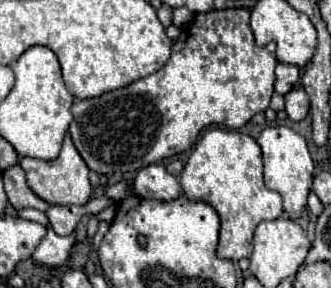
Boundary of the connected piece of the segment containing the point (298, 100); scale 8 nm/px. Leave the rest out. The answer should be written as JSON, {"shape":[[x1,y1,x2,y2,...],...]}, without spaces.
{"shape":[[302,87,292,89,290,93,286,93,284,99,286,99,284,111,288,113,288,117,290,117,292,121,302,121,302,119,308,115,310,103,308,103,308,95,306,95,306,91,304,91]]}

